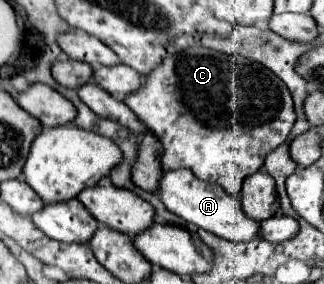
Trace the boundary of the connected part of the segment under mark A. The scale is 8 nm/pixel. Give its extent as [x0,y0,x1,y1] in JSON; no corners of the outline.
[160,168,260,242]

